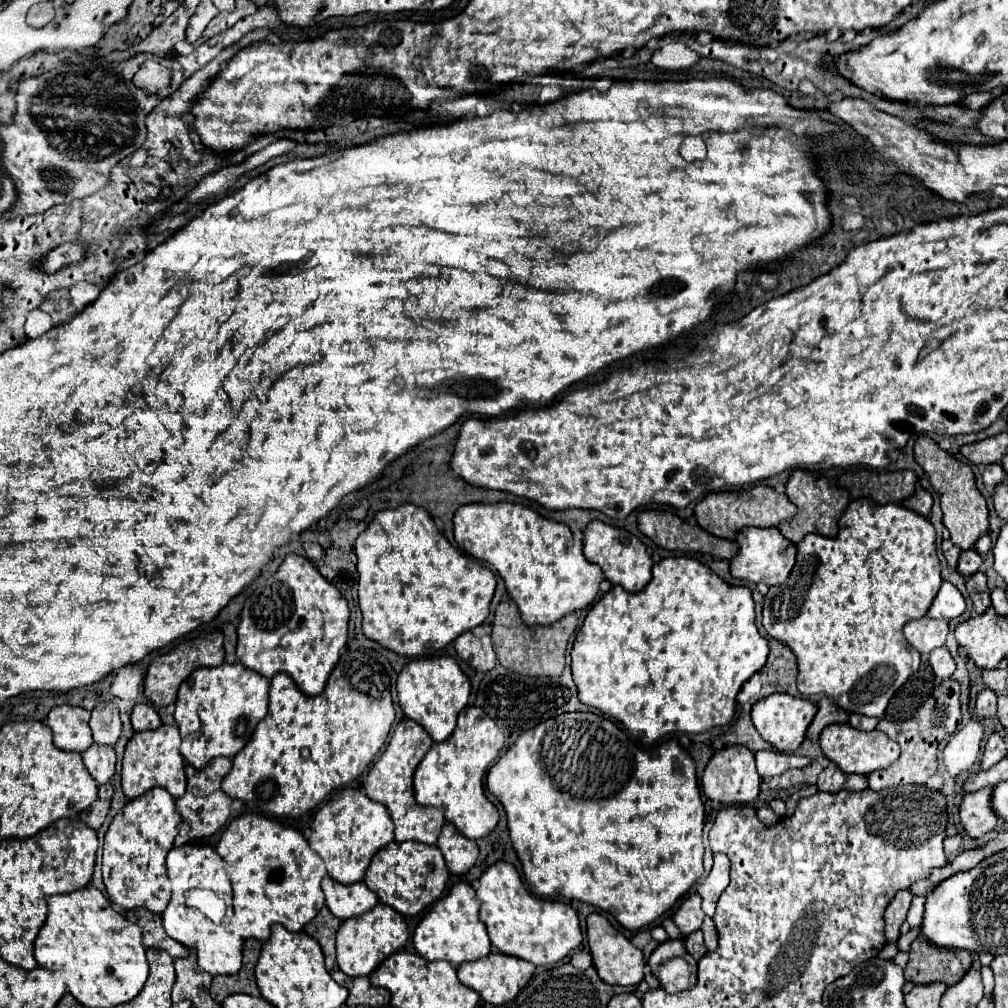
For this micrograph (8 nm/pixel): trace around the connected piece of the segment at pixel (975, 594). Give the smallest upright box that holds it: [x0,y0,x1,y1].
[966,571,992,615]

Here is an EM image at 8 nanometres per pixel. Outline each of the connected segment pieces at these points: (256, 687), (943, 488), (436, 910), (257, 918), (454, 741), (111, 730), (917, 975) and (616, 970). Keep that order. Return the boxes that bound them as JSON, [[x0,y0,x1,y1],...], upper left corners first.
[[176,663,268,769],[914,435,988,551],[414,883,492,967],[216,813,326,941],[414,707,504,839],[90,701,122,745],[904,937,972,987],[586,913,644,985]]

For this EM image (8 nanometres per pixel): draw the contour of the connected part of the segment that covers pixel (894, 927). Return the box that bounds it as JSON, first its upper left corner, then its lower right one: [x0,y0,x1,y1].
[884,891,912,943]

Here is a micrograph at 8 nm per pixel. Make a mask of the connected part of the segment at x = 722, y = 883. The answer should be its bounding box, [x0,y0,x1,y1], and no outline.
[698,853,730,917]

